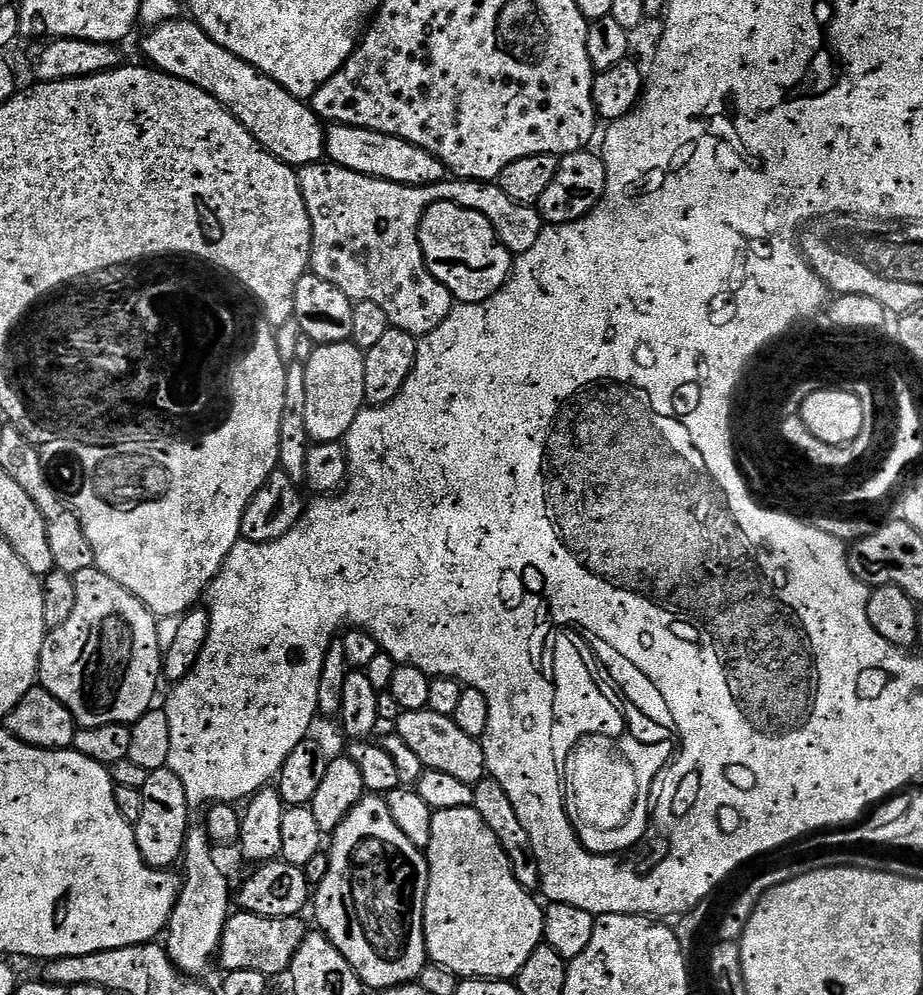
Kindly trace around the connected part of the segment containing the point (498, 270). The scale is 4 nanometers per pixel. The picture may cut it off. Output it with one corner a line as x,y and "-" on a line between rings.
434,202
428,207
420,223
420,245
432,279
442,282
453,301
461,304
488,300
512,273
513,253
496,237
491,222
454,202

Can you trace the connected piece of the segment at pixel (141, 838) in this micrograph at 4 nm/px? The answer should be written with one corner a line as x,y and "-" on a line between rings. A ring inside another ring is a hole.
159,768
149,772
146,785
141,788
143,798
142,818
134,825
139,852
148,867
169,869
175,861
181,859
184,851
185,838
190,827
188,811
190,805
185,786
178,776
168,768

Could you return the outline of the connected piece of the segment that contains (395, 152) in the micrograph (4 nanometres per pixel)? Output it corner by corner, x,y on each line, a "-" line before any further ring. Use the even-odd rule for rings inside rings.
329,123
324,134
324,150
327,159
333,164
354,170
358,174
366,174
370,178
398,182
402,186
430,186
446,179
445,166
434,154
378,130

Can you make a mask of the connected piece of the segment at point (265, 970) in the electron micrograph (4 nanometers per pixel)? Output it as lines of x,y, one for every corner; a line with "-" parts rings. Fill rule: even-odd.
243,910
233,911
222,930
218,964
224,967
225,973
258,970
258,974
269,978
280,976
283,972
285,975
291,969
294,954
298,954
310,931
309,925
304,925
302,921
300,916
266,918

